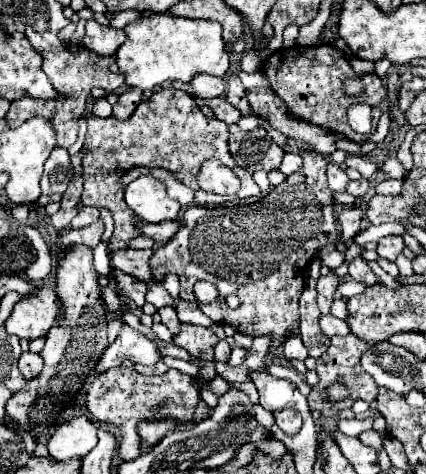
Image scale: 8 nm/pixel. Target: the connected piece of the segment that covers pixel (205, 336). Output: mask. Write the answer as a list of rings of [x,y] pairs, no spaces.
[[[182,324],[182,330],[178,336],[174,336],[174,344],[180,348],[186,348],[192,356],[202,358],[204,362],[214,360],[214,346],[218,342],[218,336],[204,326],[192,326]]]

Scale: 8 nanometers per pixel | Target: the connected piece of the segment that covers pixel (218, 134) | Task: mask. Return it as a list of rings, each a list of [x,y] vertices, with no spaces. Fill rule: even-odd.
[[[162,88],[154,92],[148,100],[140,102],[140,106],[134,110],[134,114],[128,120],[118,120],[114,116],[110,118],[88,116],[86,124],[88,124],[88,134],[86,134],[84,148],[82,148],[82,178],[84,178],[82,204],[96,206],[96,208],[108,208],[112,212],[114,234],[110,238],[110,252],[118,248],[126,248],[128,240],[138,236],[136,226],[132,226],[134,212],[126,206],[122,188],[118,184],[120,176],[134,166],[170,170],[184,184],[200,192],[198,198],[202,204],[224,204],[224,202],[234,202],[234,200],[246,200],[246,198],[260,194],[260,188],[254,182],[252,174],[240,168],[228,152],[228,126],[216,118],[208,118],[206,114],[202,114],[200,108],[194,104],[194,98],[182,90]],[[210,158],[220,160],[240,178],[242,186],[238,194],[214,196],[214,194],[206,194],[200,188],[196,188],[200,166],[202,162]]]

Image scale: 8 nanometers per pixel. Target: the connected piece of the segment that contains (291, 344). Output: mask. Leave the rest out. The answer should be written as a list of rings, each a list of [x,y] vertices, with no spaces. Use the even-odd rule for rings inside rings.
[[[292,334],[284,340],[284,356],[286,358],[298,358],[298,360],[304,360],[308,356],[308,350],[302,344],[300,334]]]

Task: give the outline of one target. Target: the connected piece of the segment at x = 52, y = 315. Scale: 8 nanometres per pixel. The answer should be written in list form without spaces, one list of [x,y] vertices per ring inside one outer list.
[[[36,288],[28,298],[20,300],[10,318],[6,320],[8,334],[16,334],[24,340],[44,338],[54,322],[62,322],[64,312],[60,300],[52,288]]]

